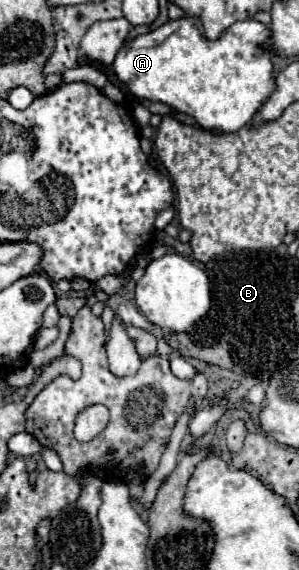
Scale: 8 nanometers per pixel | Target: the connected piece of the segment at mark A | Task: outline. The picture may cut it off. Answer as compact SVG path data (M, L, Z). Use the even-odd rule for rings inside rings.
M180 18L170 20L154 32L142 34L132 42L126 42L126 50L118 52L114 60L114 72L124 84L132 84L132 94L138 98L146 98L150 102L162 102L170 108L190 114L202 128L214 128L222 132L236 132L244 128L252 116L266 104L270 94L276 88L276 72L270 48L266 48L266 40L270 40L272 32L258 20L236 22L228 28L224 36L210 42L204 36L202 24L198 18Z

